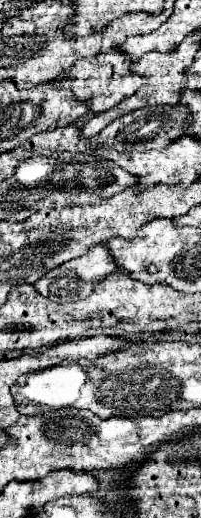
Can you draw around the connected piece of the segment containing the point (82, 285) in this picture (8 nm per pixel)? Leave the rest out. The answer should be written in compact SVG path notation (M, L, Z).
M94 245L84 255L66 261L42 275L34 287L42 297L54 303L70 303L86 297L92 291L94 283L102 281L114 269L118 267L110 263L106 247Z

